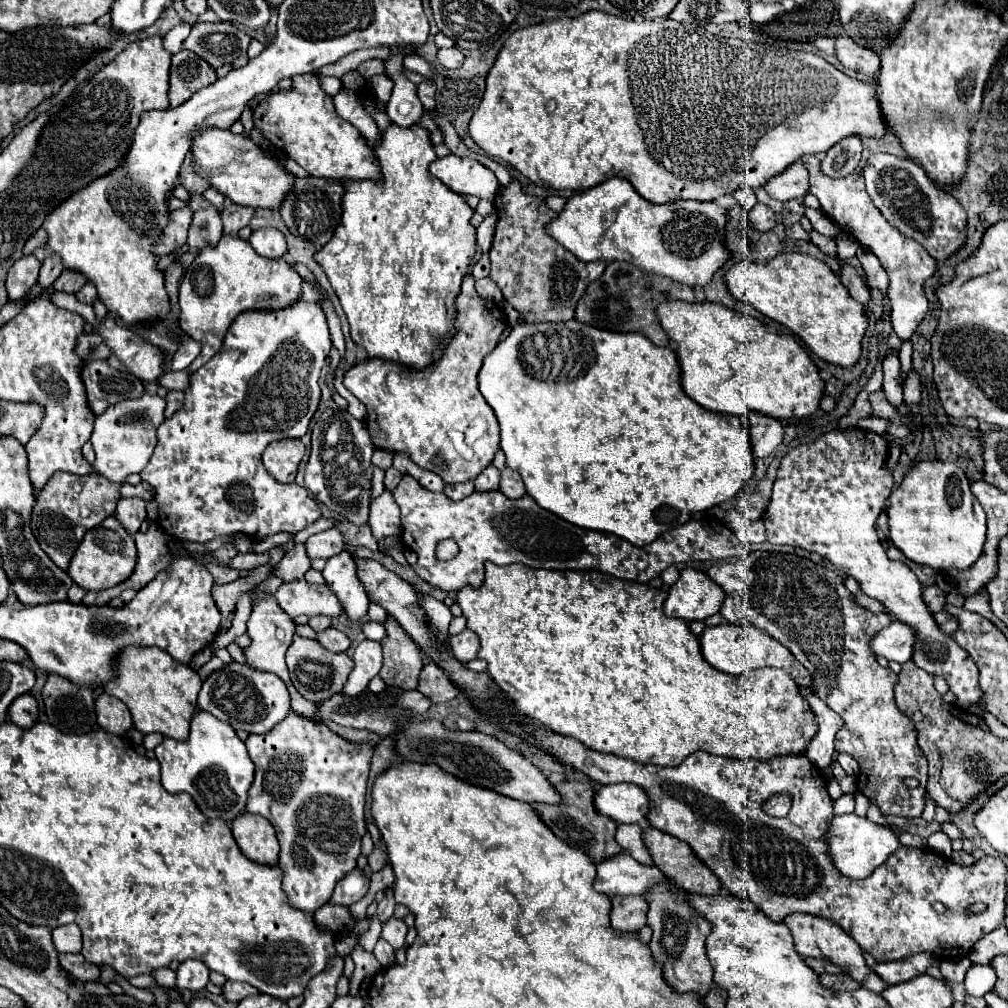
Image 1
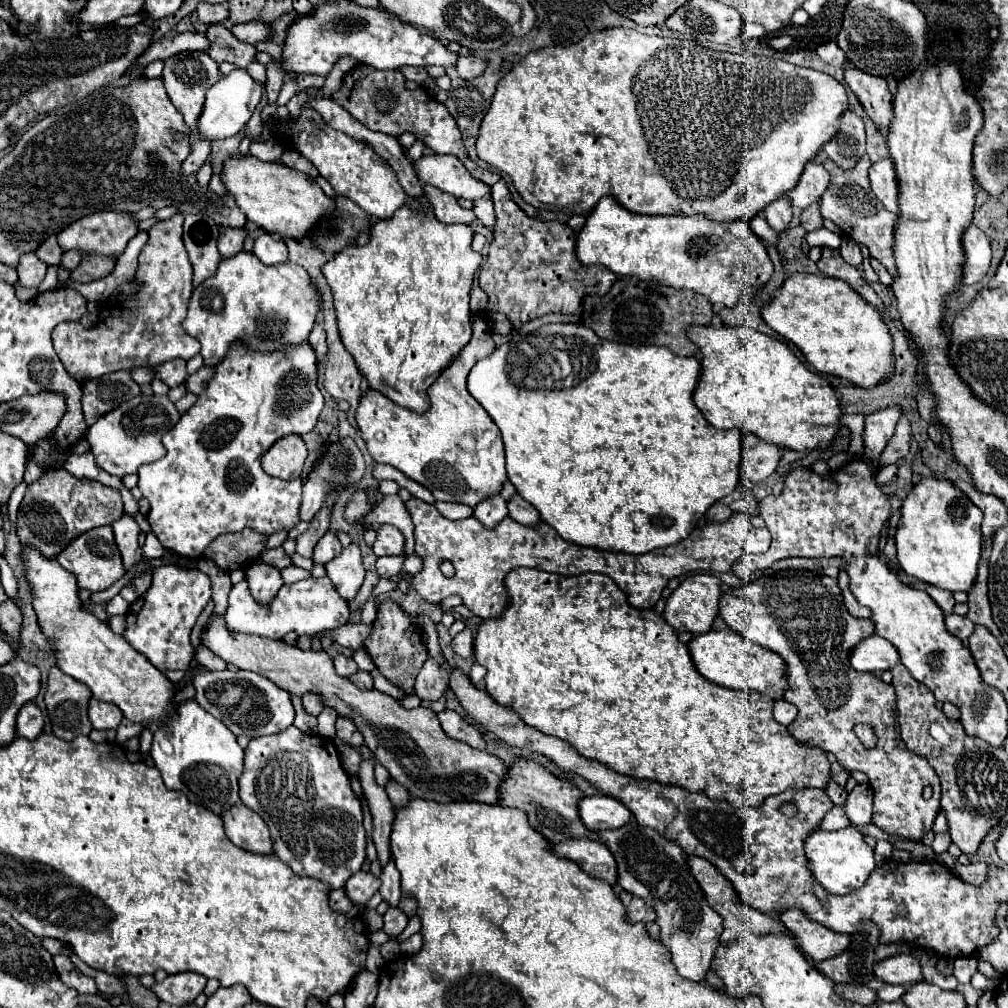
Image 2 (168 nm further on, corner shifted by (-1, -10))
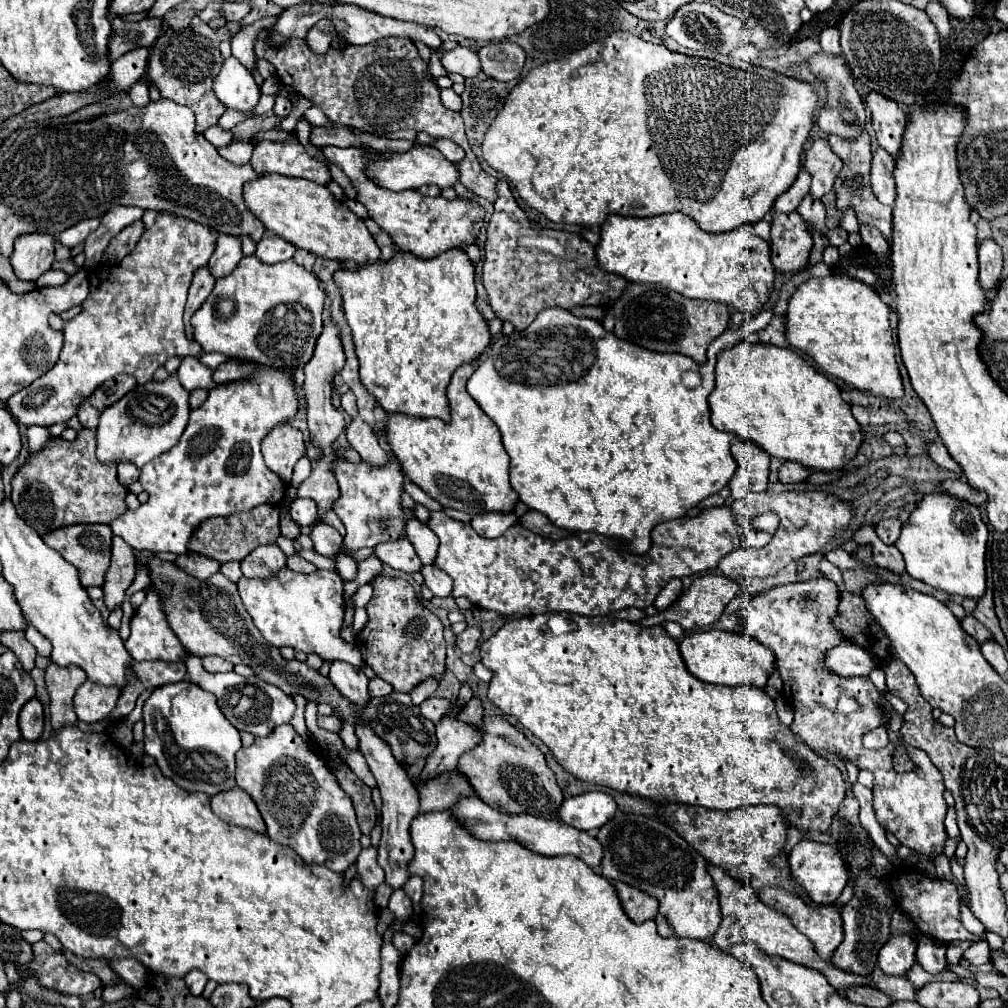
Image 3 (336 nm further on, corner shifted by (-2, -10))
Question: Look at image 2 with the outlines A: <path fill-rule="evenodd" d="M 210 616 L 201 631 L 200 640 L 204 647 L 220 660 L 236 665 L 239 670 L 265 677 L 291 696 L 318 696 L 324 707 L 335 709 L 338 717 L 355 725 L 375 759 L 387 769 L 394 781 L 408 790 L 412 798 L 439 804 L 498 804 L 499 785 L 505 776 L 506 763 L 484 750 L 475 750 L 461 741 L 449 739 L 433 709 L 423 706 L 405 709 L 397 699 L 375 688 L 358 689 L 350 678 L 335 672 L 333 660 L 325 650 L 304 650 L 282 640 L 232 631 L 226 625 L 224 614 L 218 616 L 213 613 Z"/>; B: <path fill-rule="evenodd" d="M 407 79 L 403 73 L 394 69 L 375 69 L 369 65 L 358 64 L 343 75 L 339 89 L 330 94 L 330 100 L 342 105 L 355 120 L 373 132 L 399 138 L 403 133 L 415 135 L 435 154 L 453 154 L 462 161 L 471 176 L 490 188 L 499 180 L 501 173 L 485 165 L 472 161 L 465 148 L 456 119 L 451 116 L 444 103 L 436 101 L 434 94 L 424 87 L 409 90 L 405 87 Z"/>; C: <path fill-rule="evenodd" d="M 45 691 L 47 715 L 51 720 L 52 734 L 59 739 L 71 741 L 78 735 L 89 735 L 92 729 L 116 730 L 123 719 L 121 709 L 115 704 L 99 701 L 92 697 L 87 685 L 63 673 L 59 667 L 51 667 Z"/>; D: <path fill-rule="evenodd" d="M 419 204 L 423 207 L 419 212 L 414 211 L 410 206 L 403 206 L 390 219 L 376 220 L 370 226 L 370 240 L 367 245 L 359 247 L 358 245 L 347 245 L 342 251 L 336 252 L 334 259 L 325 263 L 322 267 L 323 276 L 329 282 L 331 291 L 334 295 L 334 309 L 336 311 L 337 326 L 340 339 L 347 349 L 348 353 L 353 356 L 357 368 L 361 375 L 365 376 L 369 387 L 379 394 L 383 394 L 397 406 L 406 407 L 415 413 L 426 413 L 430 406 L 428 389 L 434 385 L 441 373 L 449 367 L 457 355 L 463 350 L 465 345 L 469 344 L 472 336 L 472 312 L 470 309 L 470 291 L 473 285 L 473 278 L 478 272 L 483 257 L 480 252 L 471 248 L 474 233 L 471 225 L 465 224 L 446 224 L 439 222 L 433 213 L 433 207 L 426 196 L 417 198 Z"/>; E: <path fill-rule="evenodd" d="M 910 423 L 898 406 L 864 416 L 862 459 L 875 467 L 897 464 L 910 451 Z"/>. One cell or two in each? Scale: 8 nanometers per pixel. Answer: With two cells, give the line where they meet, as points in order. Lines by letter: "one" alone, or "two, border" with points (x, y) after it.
A: one
B: one
C: two, border (91, 695), (87, 701), (86, 713), (88, 721), (93, 728)
D: one
E: two, border (902, 415), (896, 422), (893, 433), (881, 449), (878, 461), (879, 466)

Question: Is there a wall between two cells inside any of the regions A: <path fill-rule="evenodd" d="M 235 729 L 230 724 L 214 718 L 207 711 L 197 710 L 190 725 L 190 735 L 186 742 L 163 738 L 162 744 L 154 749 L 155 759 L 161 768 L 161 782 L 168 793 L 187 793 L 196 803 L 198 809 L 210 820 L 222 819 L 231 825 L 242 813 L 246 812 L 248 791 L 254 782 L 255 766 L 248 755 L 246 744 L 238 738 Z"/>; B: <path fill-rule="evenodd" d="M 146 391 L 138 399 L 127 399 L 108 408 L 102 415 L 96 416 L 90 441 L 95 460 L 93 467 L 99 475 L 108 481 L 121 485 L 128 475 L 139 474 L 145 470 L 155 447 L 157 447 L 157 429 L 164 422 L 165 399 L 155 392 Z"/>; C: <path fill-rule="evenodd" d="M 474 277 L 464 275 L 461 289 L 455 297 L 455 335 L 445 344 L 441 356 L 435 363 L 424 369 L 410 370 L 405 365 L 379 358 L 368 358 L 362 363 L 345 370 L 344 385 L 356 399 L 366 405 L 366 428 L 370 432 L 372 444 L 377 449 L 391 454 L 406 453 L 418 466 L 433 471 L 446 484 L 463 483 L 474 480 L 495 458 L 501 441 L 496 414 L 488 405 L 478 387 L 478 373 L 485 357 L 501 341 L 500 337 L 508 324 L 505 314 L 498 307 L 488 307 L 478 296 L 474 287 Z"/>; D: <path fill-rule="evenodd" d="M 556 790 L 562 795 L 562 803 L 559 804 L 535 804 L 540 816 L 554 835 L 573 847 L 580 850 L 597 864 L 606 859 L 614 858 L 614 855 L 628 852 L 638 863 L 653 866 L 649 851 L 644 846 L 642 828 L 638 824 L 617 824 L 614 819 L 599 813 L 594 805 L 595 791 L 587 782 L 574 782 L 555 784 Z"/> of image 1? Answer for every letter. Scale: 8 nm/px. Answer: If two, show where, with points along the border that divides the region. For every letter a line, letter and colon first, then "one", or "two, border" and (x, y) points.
A: one
B: one
C: one
D: two, border (617, 824), (614, 838), (625, 851)

